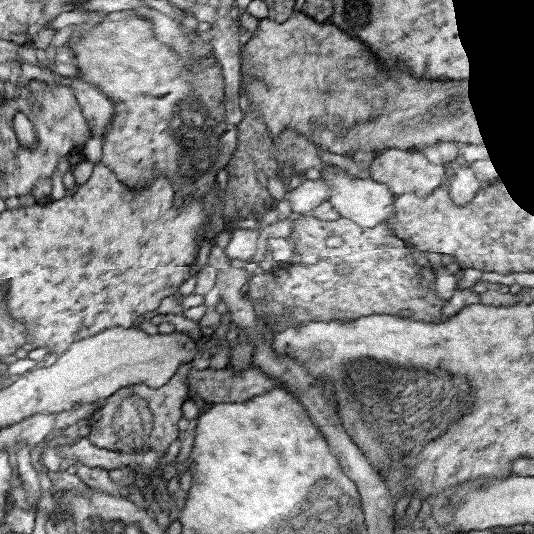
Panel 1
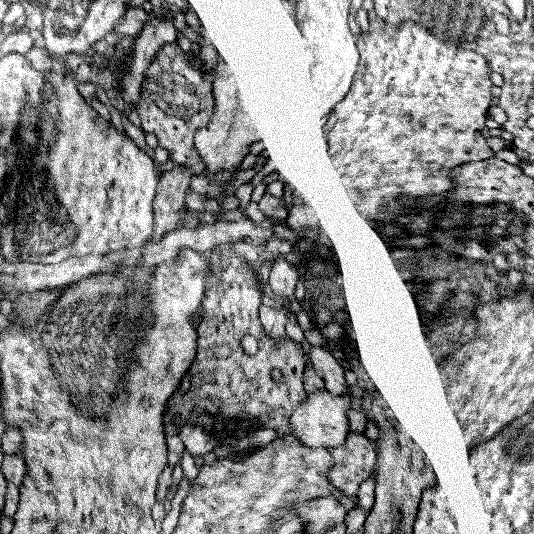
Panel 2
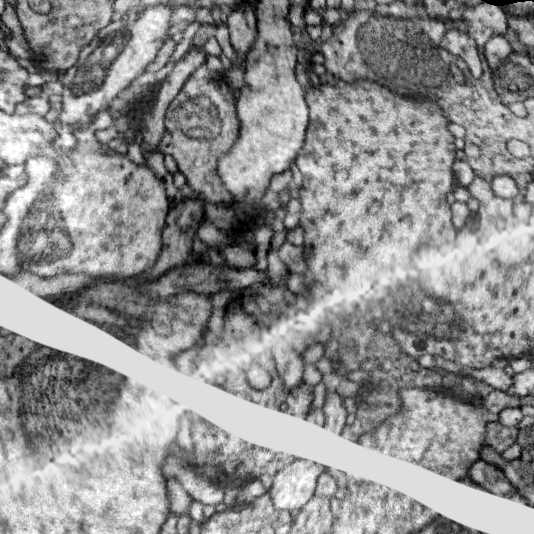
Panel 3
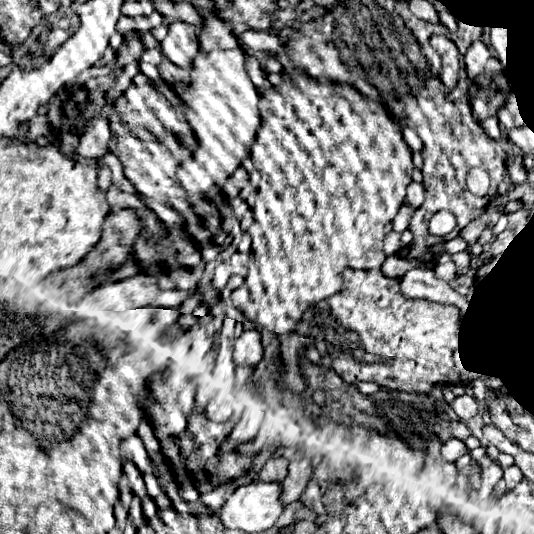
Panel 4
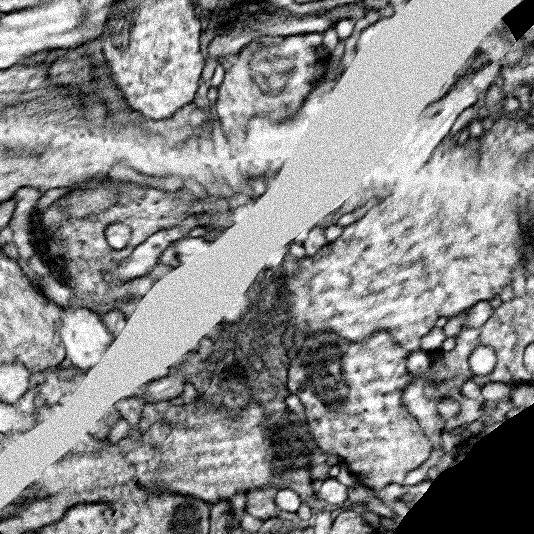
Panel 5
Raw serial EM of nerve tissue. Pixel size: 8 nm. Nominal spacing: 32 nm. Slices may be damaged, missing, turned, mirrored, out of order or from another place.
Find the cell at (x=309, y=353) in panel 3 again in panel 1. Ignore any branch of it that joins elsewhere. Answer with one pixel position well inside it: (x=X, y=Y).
(x=243, y=244)

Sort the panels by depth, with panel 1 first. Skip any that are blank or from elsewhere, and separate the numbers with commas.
1, 2, 3, 5, 4

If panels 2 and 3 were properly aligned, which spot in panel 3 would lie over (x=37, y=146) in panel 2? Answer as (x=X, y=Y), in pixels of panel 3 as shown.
(x=50, y=175)

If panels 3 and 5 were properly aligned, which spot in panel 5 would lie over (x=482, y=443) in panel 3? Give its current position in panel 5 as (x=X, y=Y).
(x=247, y=493)

